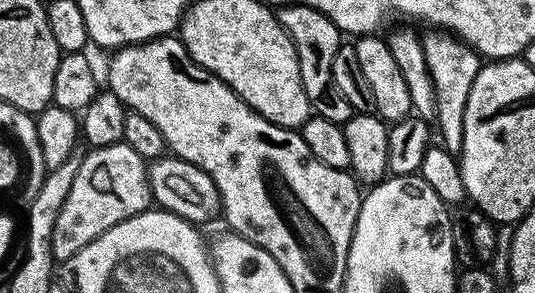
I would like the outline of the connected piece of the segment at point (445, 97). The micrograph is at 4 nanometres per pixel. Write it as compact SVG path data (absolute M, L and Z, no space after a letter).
M432 29L423 36L426 69L430 69L430 81L434 81L434 93L438 97L438 113L435 124L440 127L442 146L447 151L459 152L462 145L462 125L466 121L466 100L470 98L470 85L478 77L482 66L481 56L473 47L457 39L447 31Z

